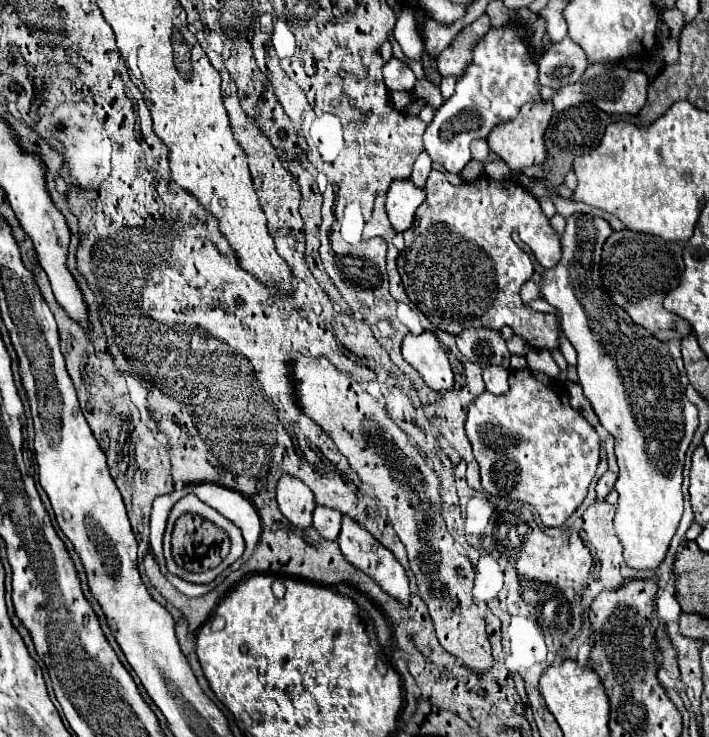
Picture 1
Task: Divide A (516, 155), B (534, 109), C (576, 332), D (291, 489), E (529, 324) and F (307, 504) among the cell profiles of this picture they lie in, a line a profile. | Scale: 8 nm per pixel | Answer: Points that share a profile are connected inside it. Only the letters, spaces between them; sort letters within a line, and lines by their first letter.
A B
C
D F
E

